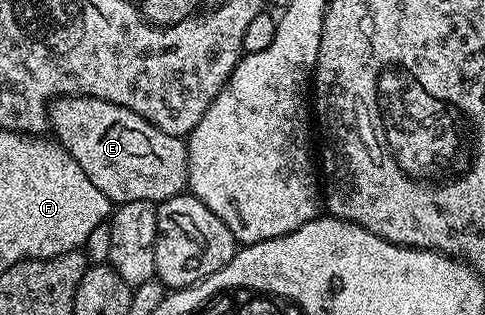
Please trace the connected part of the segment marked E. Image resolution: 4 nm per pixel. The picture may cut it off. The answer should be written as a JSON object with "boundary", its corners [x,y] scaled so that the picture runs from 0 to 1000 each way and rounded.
{"boundary":[[[132,302],[101,330],[99,397],[107,416],[111,410],[109,438],[151,498],[157,524],[173,537],[181,575],[190,575],[190,587],[198,587],[198,600],[206,600],[206,613],[214,613],[229,648],[305,638],[324,651],[386,603],[384,441],[322,410],[322,397],[272,359],[272,346],[256,346],[256,333],[239,333],[231,321],[214,321],[188,302]]]}

